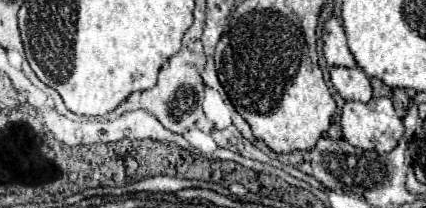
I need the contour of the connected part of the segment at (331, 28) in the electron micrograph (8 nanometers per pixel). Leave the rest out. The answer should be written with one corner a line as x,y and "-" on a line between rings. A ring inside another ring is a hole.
330,17
326,21
326,29
322,33
322,41
324,41
324,57
326,57
330,67
334,67
334,65
356,67
354,57
352,57
352,53
348,51
348,45
346,45
344,29
338,23
336,17

